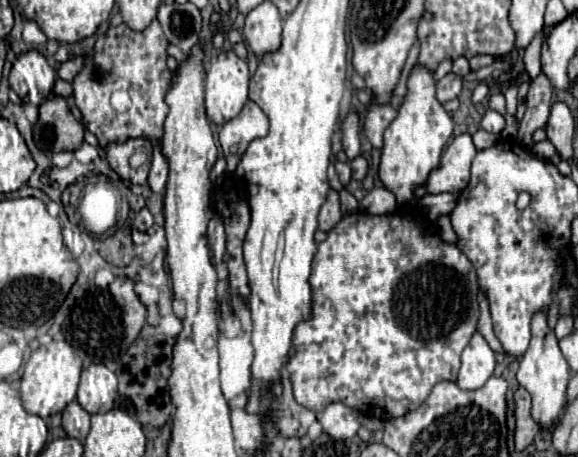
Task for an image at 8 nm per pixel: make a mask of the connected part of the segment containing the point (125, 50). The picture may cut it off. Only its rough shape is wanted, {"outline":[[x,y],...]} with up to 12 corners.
{"outline":[[158,21],[98,35],[74,77],[104,149],[160,143],[174,85]]}

